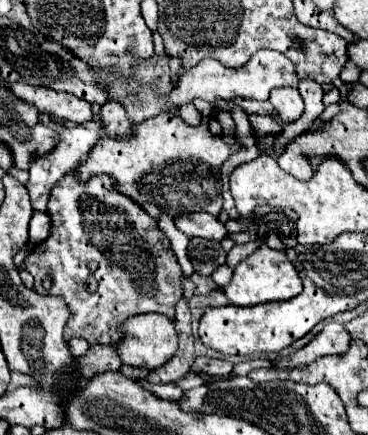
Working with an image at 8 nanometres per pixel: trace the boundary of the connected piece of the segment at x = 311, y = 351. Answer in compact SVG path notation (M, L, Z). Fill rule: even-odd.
M329 323L311 343L299 349L293 357L279 357L275 359L277 369L293 369L301 365L313 363L321 355L341 355L347 351L351 343L349 333L339 323Z

